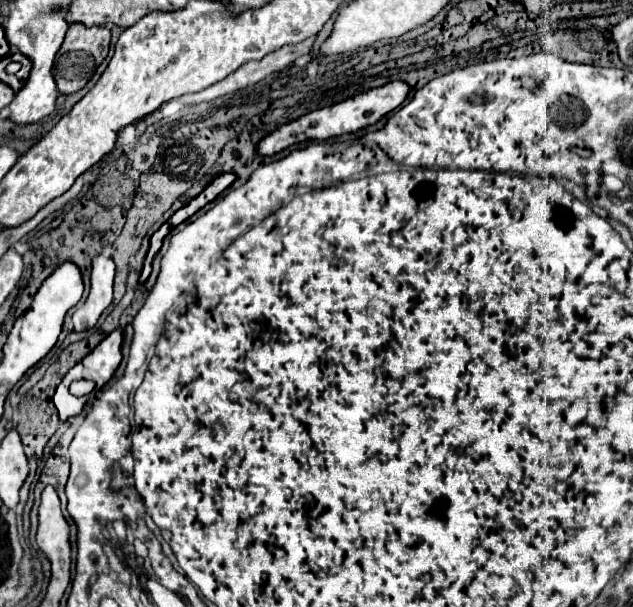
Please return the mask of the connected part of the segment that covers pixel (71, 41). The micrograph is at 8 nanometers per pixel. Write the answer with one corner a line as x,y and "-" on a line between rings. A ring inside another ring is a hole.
80,22
70,24
66,38
56,54
56,64
54,64
54,80
58,84
58,90
64,94
70,94
70,92
84,88
86,82
92,78
94,70
108,56
108,46
110,46
110,28
106,28
106,26
88,28

